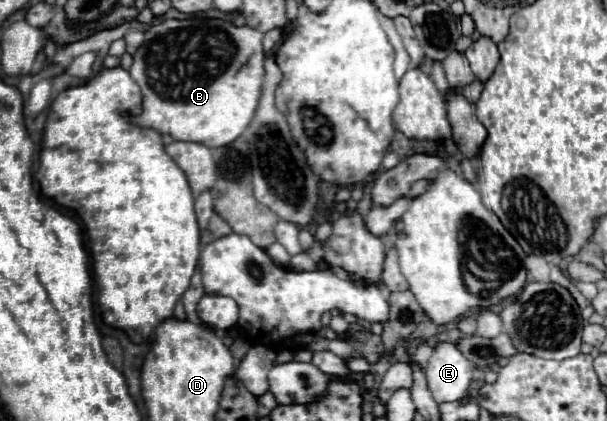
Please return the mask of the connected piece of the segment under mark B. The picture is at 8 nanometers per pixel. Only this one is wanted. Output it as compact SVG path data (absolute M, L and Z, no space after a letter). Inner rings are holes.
M208 17L164 19L146 31L144 43L134 53L130 75L138 83L144 103L142 113L130 121L156 129L158 133L168 133L178 141L198 141L206 147L230 145L244 133L258 109L264 73L262 33L256 29L248 25L236 27L230 21Z

